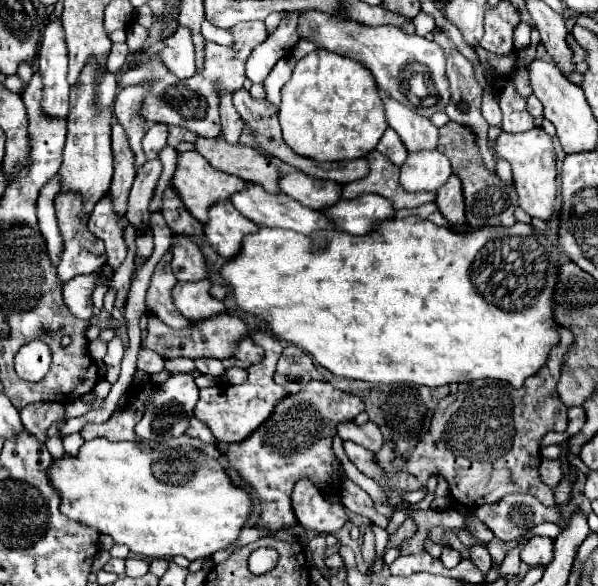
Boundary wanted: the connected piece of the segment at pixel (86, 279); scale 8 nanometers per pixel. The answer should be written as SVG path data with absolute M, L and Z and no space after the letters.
M101 266L95 274L81 274L69 280L63 286L63 300L71 314L75 314L81 320L89 320L93 316L93 290L99 284L109 284L113 278L113 268Z

